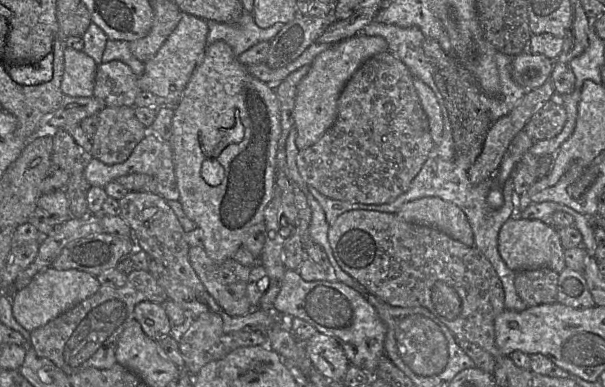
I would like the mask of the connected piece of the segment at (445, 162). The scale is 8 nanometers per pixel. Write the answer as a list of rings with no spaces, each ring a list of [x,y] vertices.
[[[443,106],[441,110],[444,118],[442,141],[439,145],[434,147],[422,169],[412,181],[409,189],[395,200],[384,204],[362,204],[326,197],[312,187],[301,187],[300,189],[306,197],[310,194],[320,204],[325,212],[326,220],[330,225],[335,222],[338,216],[350,210],[397,213],[405,203],[423,197],[438,197],[457,205],[468,218],[474,235],[475,247],[489,260],[502,282],[505,294],[505,308],[507,310],[521,312],[529,306],[516,292],[515,278],[517,272],[511,270],[506,265],[498,251],[499,231],[507,220],[515,216],[518,209],[518,199],[514,191],[513,176],[511,175],[501,187],[504,197],[503,205],[500,208],[492,208],[488,204],[487,198],[490,191],[496,187],[494,179],[484,180],[480,183],[472,183],[468,176],[468,170],[479,156],[479,149],[470,149],[466,152],[456,153],[451,121],[445,106]]]

